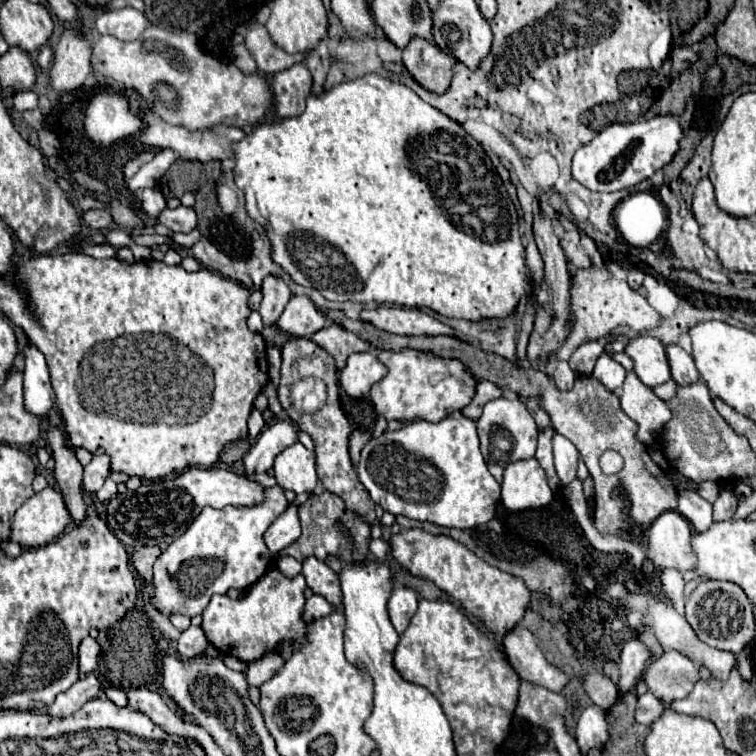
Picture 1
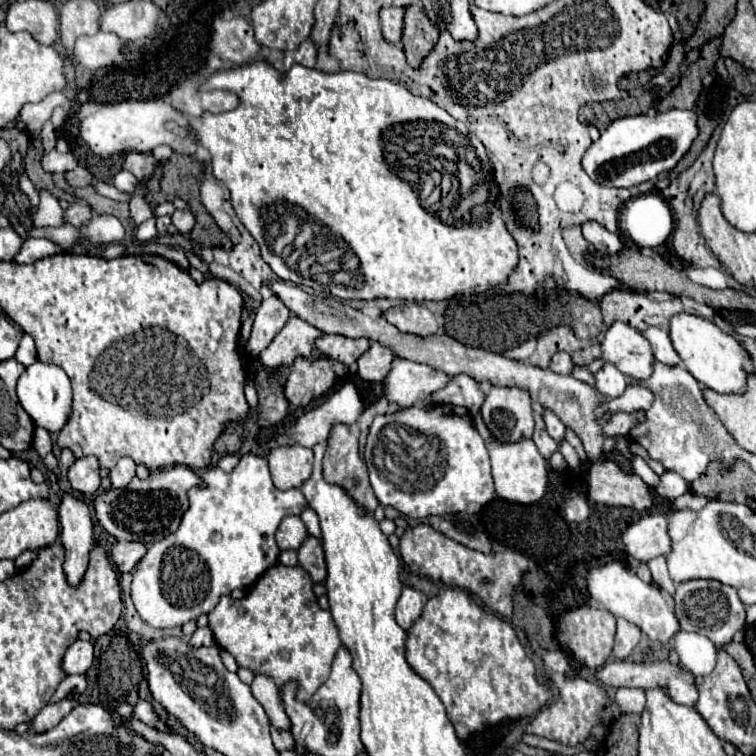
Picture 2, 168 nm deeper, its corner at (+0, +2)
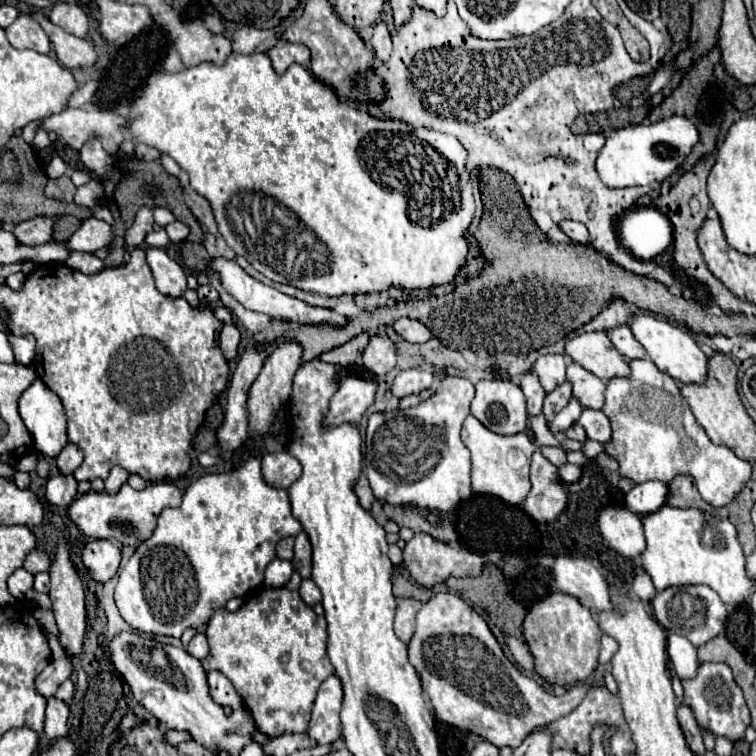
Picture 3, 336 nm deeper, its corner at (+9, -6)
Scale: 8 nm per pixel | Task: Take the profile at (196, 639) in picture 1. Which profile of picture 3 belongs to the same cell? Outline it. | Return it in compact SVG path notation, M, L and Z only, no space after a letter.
M197 633L197 635L191 639L191 643L189 643L187 651L189 651L193 657L197 657L197 659L205 659L205 657L209 655L209 645L207 645L205 635Z

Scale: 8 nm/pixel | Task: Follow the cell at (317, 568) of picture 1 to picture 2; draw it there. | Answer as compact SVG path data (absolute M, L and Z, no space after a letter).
M308 535L302 547L298 549L298 563L304 567L314 583L322 583L326 579L326 563L324 563L324 551L316 537Z

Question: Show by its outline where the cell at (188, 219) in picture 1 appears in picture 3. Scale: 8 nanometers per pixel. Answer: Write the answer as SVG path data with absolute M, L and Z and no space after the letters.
M181 221L169 223L169 225L165 227L165 231L167 231L167 235L169 235L169 239L171 239L173 243L181 243L181 241L187 237L187 233L189 233L187 225L183 225Z

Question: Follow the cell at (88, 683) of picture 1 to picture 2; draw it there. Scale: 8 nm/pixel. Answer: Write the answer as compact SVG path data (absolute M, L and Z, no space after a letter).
M68 697L60 703L48 703L34 719L32 719L32 731L34 733L44 733L50 731L54 725L58 725L62 721L64 715L70 713L70 709L76 705L74 697Z

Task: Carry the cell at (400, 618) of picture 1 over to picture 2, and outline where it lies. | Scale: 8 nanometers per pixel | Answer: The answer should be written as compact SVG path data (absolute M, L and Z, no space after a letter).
M404 587L402 589L402 595L398 599L398 605L396 605L396 621L402 629L410 629L412 623L420 617L424 605L426 605L428 597L412 587Z

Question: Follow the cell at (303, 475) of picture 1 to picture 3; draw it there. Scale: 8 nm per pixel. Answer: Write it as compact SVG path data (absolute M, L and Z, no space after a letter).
M287 451L265 453L261 467L265 483L277 489L289 489L301 477L301 463Z

